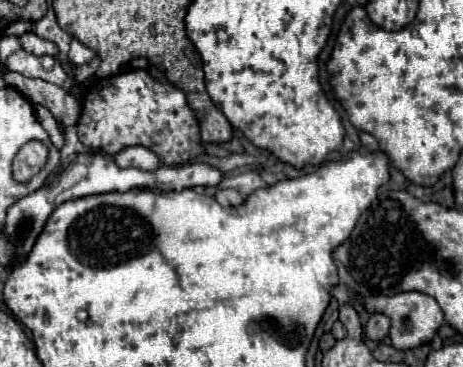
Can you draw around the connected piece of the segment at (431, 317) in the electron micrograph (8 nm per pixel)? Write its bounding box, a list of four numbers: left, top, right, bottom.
[352,291,444,351]

